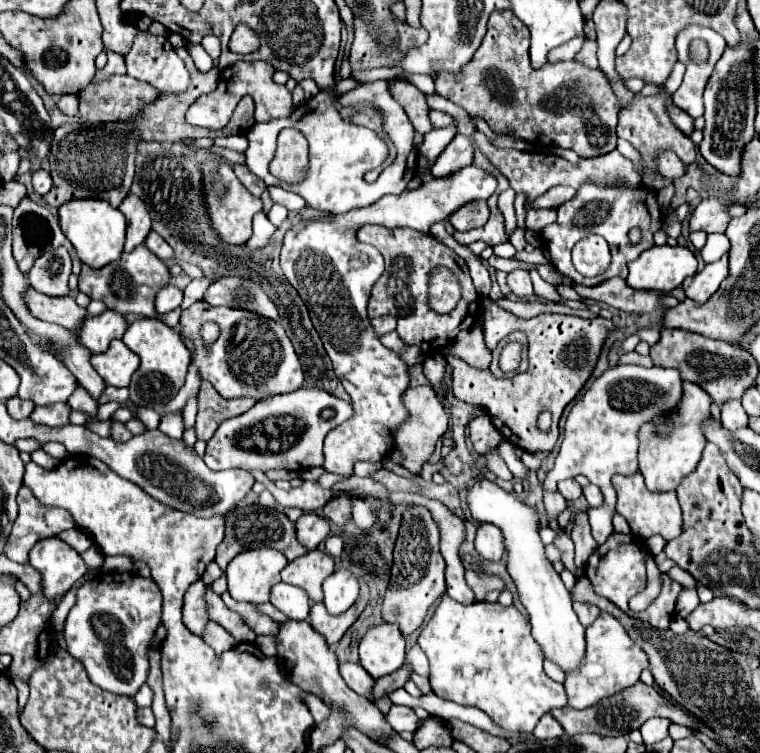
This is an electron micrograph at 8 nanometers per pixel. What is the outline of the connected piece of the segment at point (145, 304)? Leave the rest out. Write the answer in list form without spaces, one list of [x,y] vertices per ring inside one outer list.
[[[140,244],[132,252],[124,252],[120,260],[104,268],[94,270],[94,268],[82,266],[78,288],[80,292],[88,294],[92,300],[102,300],[108,306],[108,310],[120,312],[124,316],[140,314],[146,318],[160,320],[160,314],[154,308],[154,298],[156,298],[156,292],[170,282],[170,278],[172,276],[170,276],[168,266],[156,254],[152,254],[144,244]]]

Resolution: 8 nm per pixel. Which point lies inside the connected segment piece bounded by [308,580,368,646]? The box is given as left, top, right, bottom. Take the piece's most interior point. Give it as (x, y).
(331, 627)

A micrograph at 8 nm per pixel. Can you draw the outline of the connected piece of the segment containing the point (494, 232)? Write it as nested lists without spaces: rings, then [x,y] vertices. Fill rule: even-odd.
[[[492,208],[490,220],[476,230],[468,230],[468,232],[456,232],[456,240],[462,244],[472,244],[476,240],[482,240],[488,246],[496,246],[502,242],[508,242],[508,234],[504,228],[504,216],[498,208]]]

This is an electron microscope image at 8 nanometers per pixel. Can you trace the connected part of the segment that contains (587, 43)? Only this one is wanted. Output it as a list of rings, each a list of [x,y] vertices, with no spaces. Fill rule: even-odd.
[[[584,40],[582,50],[576,54],[574,58],[576,62],[588,66],[588,68],[598,68],[598,58],[596,58],[596,42],[592,40]]]

